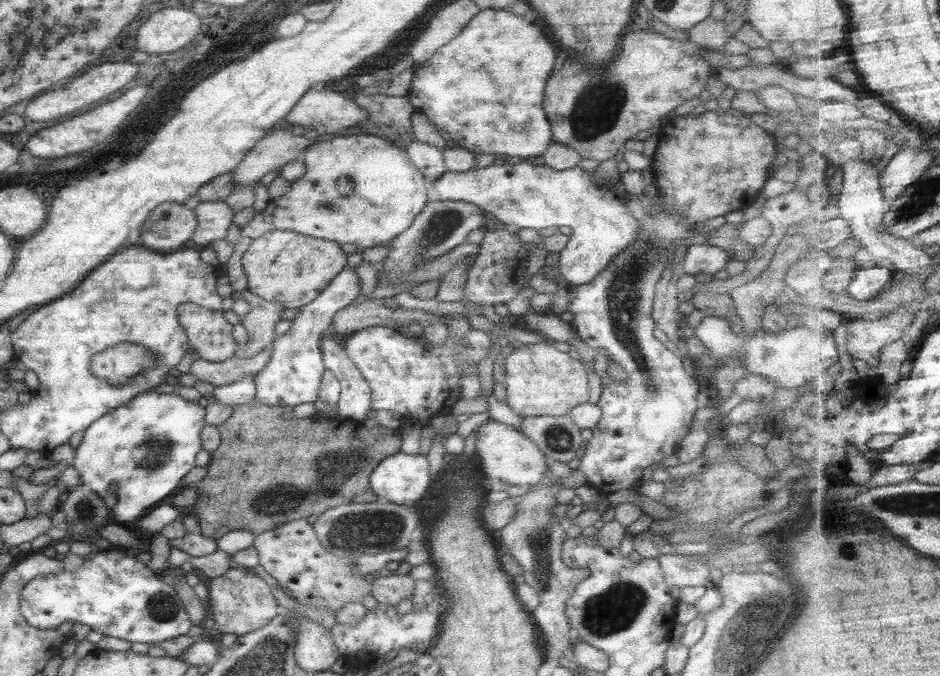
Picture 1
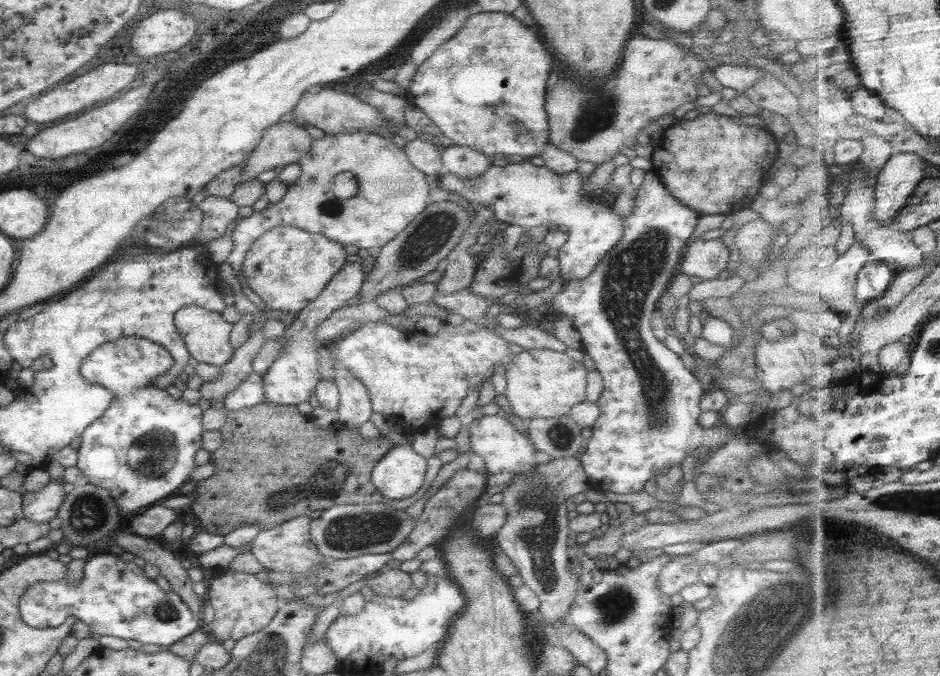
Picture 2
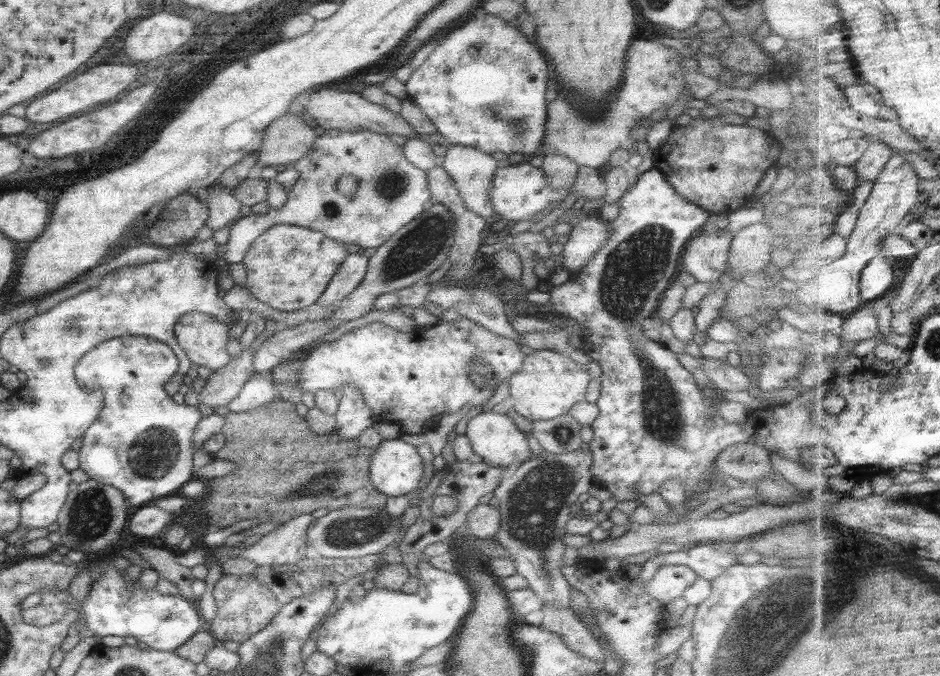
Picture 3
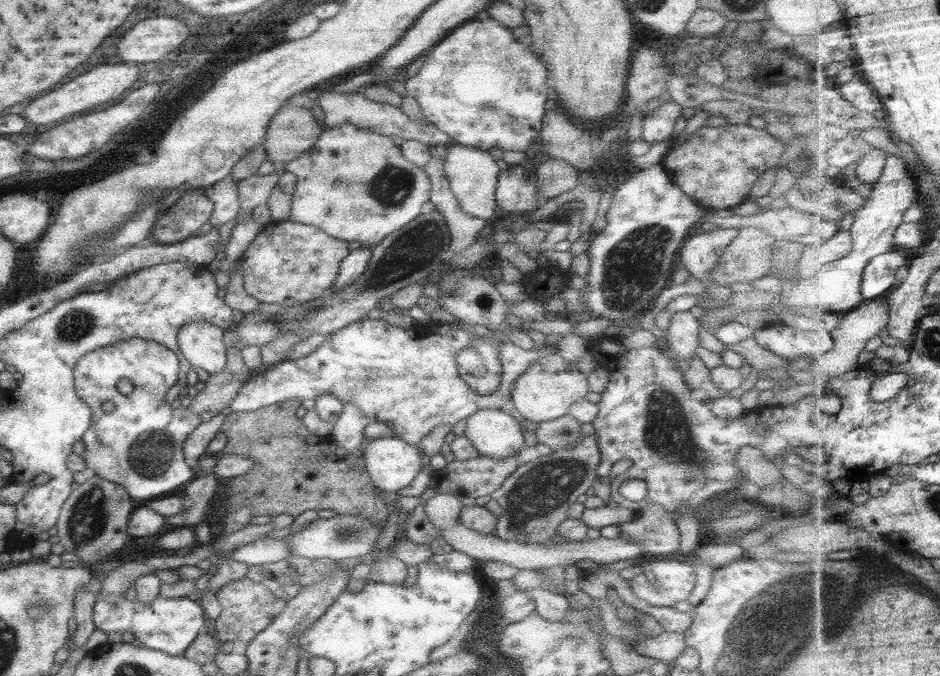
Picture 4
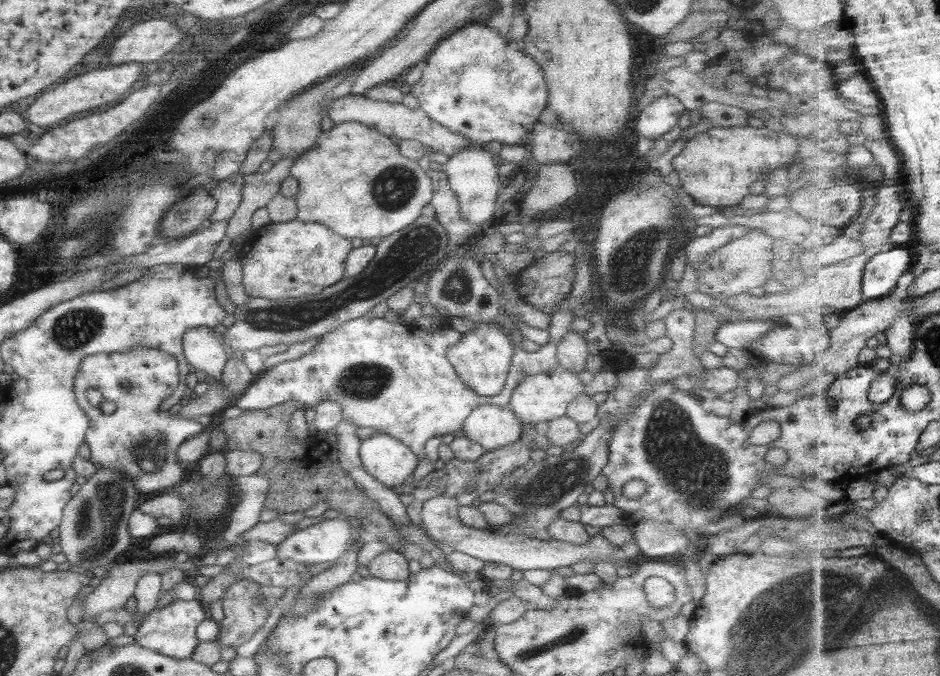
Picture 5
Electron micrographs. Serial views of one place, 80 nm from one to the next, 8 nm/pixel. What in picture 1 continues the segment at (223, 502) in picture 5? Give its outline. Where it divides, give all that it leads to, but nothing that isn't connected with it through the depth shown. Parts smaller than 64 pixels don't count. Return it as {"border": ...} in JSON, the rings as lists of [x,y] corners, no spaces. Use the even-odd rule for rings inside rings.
{"border":[[[119,343],[94,354],[90,358],[88,369],[95,378],[100,378],[111,386],[120,386],[127,384],[142,370],[154,366],[154,356],[141,345]],[[143,391],[142,393],[137,393],[135,396],[131,397],[126,403],[121,406],[116,406],[111,409],[106,414],[103,414],[100,418],[97,418],[91,425],[83,431],[83,437],[79,442],[79,445],[74,449],[74,457],[72,463],[70,464],[79,472],[79,478],[81,480],[81,485],[87,487],[93,494],[97,495],[101,499],[105,506],[110,510],[110,516],[113,521],[119,524],[129,532],[135,532],[135,536],[141,539],[145,539],[147,536],[136,528],[136,521],[139,520],[143,515],[147,514],[151,510],[152,506],[155,506],[159,500],[163,500],[173,488],[180,483],[180,480],[194,467],[193,460],[195,454],[199,452],[202,448],[200,447],[200,430],[205,425],[204,422],[204,408],[197,404],[197,402],[191,402],[189,400],[182,399],[178,394],[165,394],[165,393],[154,393],[152,391]],[[107,486],[115,486],[113,492],[109,493],[107,491]]]}

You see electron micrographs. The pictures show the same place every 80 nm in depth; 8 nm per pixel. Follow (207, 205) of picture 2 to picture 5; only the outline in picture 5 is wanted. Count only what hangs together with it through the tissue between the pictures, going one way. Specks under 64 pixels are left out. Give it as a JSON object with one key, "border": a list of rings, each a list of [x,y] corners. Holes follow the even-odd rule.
{"border":[[[239,173],[217,180],[217,186],[210,190],[209,196],[215,200],[215,207],[208,216],[210,222],[227,220],[241,201],[243,177]]]}

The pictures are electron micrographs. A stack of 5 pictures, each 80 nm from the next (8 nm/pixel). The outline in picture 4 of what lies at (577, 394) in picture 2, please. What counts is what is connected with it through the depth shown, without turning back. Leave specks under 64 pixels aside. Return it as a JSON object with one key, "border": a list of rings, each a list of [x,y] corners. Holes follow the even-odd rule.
{"border":[[[554,352],[532,362],[527,370],[515,379],[508,396],[512,407],[521,418],[537,424],[565,415],[569,406],[583,399],[586,393],[586,376],[578,371],[576,365],[563,362],[563,359]]]}

